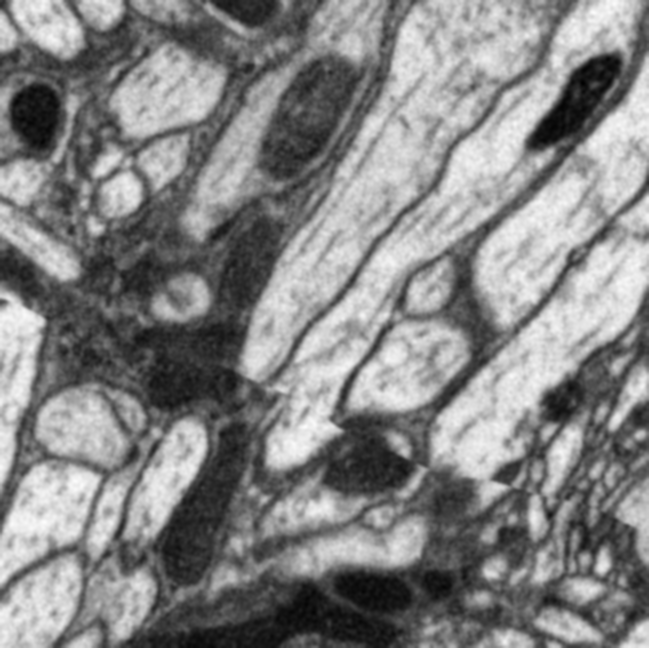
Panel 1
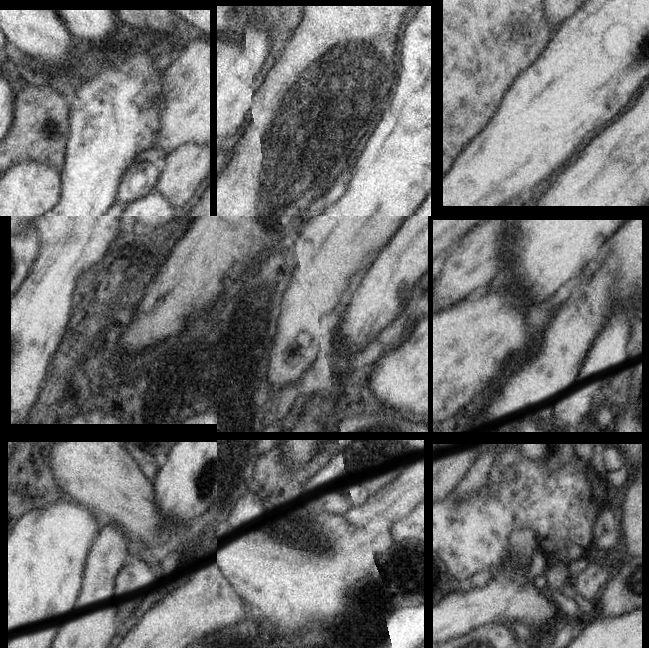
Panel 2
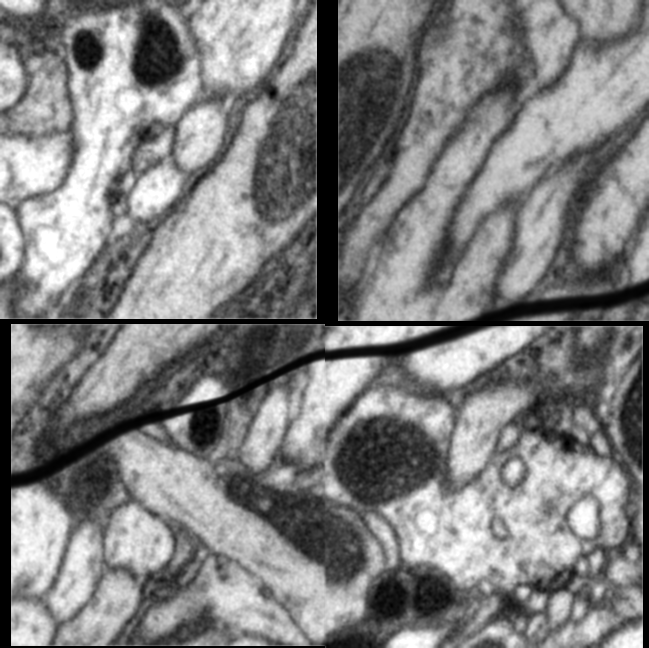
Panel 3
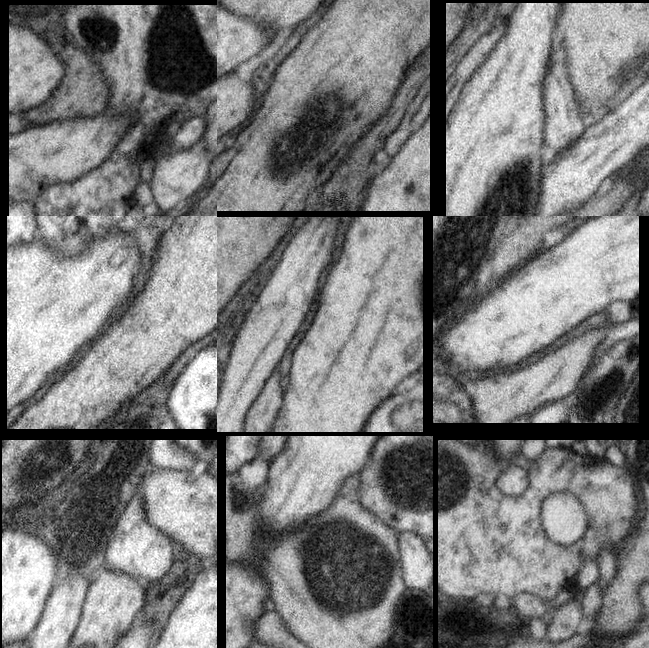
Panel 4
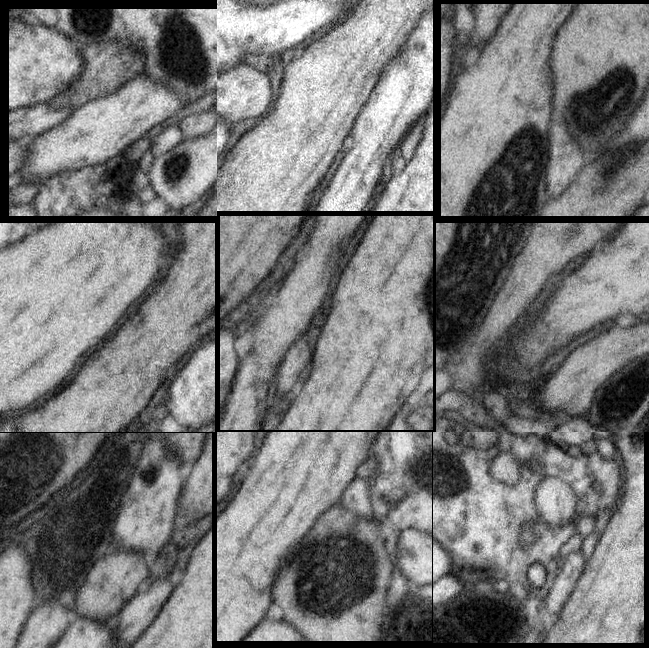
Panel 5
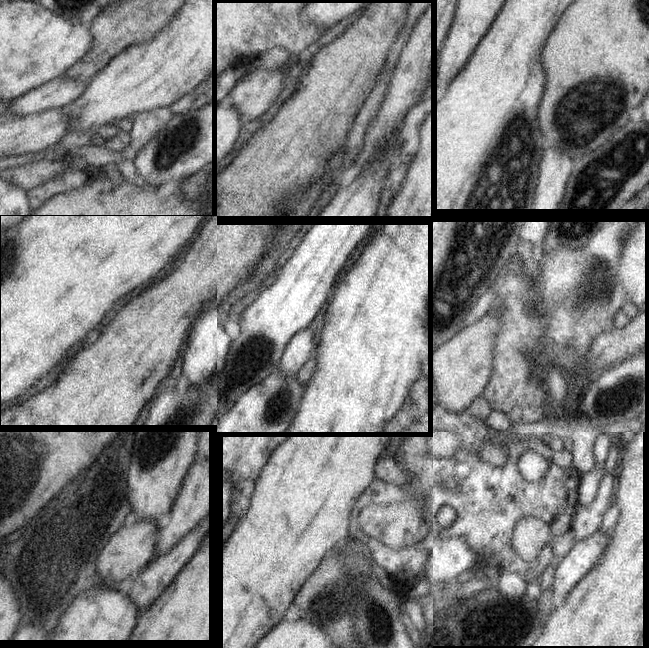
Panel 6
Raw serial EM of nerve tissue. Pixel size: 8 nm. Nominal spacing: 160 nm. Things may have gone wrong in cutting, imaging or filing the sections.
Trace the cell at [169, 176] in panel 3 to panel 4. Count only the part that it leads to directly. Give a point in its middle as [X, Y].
[177, 175]

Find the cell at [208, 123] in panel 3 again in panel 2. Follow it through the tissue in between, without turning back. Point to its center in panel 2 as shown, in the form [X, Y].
[185, 168]

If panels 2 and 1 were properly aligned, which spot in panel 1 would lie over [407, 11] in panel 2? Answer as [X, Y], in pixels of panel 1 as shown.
[399, 8]

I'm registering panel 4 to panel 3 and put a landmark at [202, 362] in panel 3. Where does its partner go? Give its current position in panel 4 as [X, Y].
[195, 348]

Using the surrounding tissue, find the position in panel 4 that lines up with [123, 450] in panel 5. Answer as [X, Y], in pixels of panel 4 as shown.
[129, 457]

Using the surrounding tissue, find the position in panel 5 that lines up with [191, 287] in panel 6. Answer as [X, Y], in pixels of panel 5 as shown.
[189, 300]

